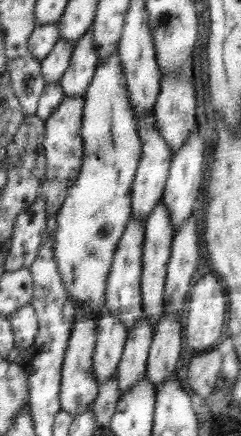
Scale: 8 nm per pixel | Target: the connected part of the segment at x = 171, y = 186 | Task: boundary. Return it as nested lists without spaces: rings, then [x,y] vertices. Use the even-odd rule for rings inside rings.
[[[191,131],[176,154],[171,158],[171,165],[161,198],[164,207],[172,214],[172,227],[176,228],[176,233],[180,231],[182,223],[192,215],[196,198],[200,194],[200,186],[202,186],[202,164],[204,164],[204,142],[198,138],[198,132]]]

